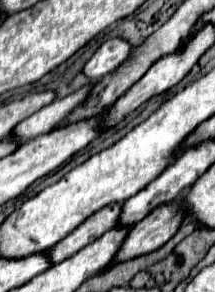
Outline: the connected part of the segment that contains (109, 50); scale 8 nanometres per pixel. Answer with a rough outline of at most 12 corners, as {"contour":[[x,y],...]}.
{"contour":[[121,38],[103,42],[87,60],[83,74],[99,80],[131,54]]}

